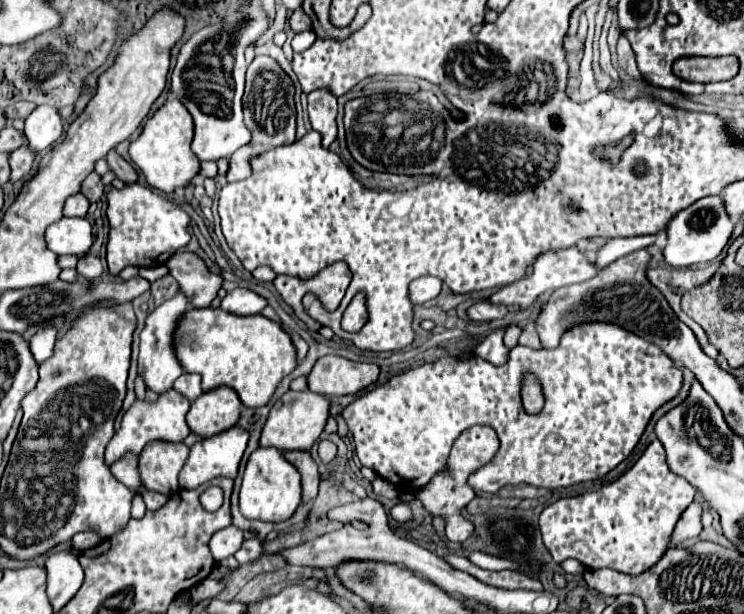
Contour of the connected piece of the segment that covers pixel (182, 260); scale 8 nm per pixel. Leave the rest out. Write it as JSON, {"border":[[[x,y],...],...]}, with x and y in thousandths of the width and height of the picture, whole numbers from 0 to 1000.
{"border":[[[237,410],[223,433],[228,446],[239,456],[242,472],[250,479],[258,498],[277,502],[290,485],[298,466],[298,450],[282,443],[277,427],[261,410]]]}

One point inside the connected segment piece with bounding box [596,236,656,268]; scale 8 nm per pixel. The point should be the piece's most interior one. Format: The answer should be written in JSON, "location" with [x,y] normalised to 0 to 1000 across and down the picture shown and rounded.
{"location":[832,402]}

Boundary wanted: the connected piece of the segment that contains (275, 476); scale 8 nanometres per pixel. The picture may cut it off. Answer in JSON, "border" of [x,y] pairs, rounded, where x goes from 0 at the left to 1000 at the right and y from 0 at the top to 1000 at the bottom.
{"border":[[[347,730],[336,739],[325,795],[323,795],[323,834],[333,847],[382,850],[403,821],[403,775],[401,765],[371,730]]]}

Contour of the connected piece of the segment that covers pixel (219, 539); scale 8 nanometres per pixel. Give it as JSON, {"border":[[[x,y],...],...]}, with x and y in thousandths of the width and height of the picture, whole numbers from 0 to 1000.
{"border":[[[304,857],[298,863],[293,863],[285,876],[282,876],[282,899],[288,906],[290,915],[312,906],[323,889],[325,889],[328,870],[325,863],[320,863],[317,857]]]}

